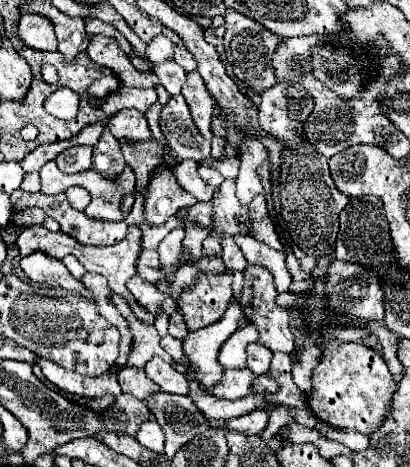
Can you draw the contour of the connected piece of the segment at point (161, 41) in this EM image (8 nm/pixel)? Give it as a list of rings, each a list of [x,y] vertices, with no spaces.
[[[158,35],[146,45],[146,57],[152,63],[162,63],[166,57],[172,57],[172,55],[174,55],[174,45],[164,35]]]

